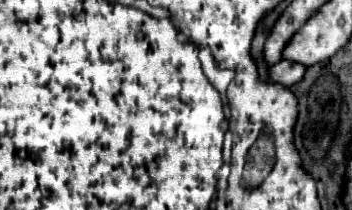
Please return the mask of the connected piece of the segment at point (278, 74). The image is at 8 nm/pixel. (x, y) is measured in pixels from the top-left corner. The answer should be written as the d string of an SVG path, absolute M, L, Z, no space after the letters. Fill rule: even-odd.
M286 59L270 67L270 79L274 83L282 83L286 87L298 83L304 77L304 73L306 73L306 67L304 65L292 63L292 61L286 61Z

